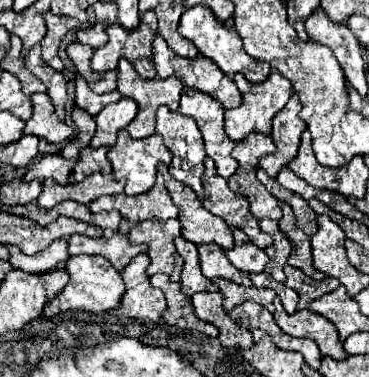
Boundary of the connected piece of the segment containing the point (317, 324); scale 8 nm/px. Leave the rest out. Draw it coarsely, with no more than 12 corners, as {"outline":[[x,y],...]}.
{"outline":[[309,309],[275,323],[291,337],[313,339],[321,355],[347,357],[335,325]]}

